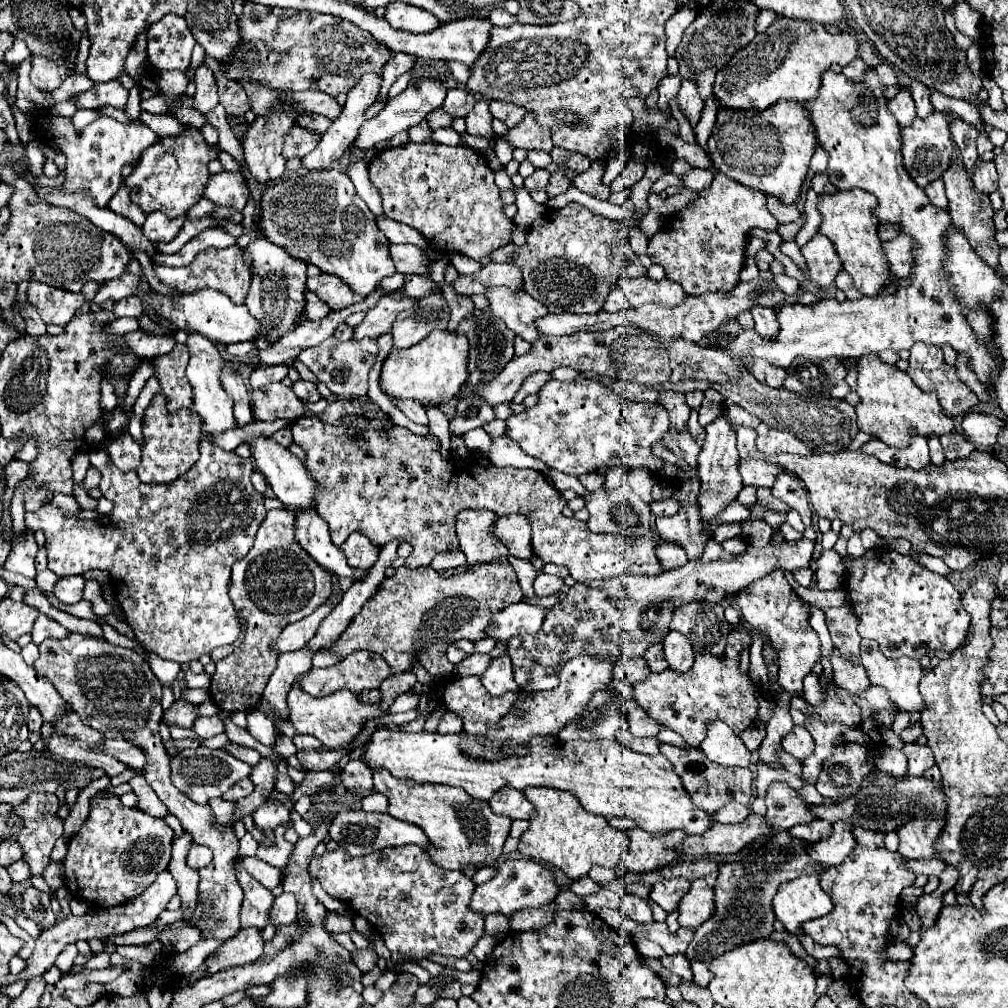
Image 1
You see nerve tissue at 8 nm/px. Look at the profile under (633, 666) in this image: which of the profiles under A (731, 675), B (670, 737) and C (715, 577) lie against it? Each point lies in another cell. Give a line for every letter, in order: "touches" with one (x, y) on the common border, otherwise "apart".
A: touches (643, 679)
B: apart
C: touches (629, 657)

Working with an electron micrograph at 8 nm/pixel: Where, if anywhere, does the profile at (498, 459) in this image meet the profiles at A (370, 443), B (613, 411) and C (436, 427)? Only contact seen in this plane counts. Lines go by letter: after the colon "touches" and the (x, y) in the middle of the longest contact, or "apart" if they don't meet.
A: touches (513, 466)
B: touches (526, 452)
C: apart

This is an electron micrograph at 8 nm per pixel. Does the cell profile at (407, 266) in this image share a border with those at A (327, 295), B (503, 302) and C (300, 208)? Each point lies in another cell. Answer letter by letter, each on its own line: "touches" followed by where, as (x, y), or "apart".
A: apart
B: apart
C: touches (391, 258)

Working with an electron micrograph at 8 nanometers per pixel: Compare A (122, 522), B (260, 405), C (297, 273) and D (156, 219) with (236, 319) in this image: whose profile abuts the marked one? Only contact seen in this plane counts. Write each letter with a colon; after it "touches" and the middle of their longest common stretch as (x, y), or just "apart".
A: touches (205, 336)
B: apart
C: touches (257, 320)
D: apart

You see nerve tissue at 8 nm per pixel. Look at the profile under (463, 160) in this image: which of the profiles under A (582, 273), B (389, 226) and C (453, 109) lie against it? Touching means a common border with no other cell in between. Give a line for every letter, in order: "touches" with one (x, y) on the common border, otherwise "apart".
A: touches (499, 247)
B: touches (409, 226)
C: apart

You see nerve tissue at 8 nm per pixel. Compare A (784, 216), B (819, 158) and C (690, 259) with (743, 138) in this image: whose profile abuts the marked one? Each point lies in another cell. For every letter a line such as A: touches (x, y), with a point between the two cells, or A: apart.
A: touches (780, 198)
B: touches (811, 156)
C: touches (741, 183)

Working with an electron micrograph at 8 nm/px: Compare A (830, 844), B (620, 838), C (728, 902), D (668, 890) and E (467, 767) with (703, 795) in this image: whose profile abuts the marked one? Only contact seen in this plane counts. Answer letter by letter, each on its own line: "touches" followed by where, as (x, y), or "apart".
A: apart
B: apart
C: apart
D: apart
E: touches (683, 785)

